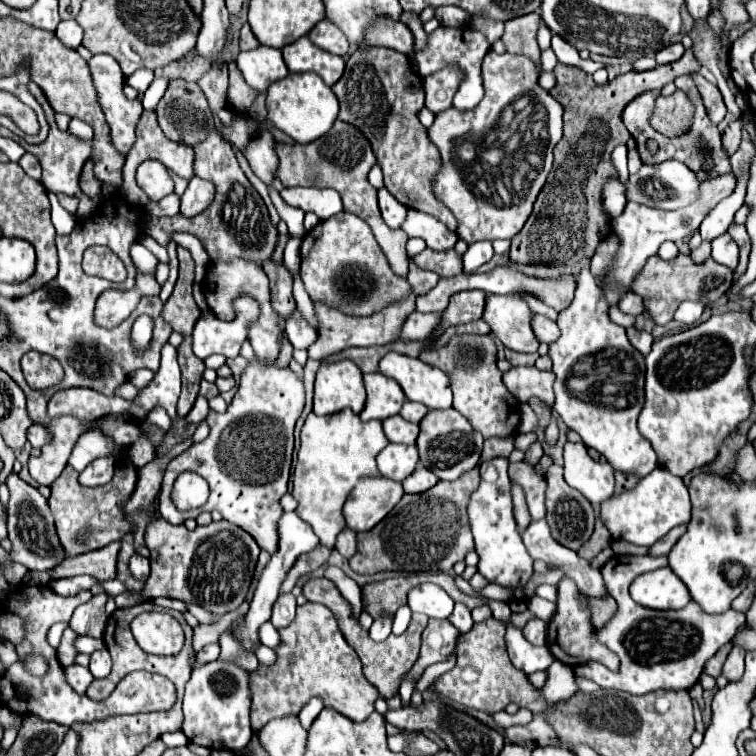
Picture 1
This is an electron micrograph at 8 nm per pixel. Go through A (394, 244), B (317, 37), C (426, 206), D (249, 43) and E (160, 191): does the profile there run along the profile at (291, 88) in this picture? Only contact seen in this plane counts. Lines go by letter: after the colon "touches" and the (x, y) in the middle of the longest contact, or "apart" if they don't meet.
A: touches (318, 137)
B: apart
C: touches (337, 100)
D: apart
E: apart

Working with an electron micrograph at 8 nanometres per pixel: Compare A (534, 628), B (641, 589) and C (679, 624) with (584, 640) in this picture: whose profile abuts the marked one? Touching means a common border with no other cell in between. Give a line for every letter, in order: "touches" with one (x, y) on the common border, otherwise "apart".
A: touches (547, 633)
B: apart
C: touches (612, 651)

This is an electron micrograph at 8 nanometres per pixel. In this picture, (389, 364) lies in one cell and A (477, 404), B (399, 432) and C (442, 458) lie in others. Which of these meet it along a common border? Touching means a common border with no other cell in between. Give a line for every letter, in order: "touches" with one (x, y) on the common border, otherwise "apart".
A: touches (444, 373)
B: apart
C: touches (441, 408)

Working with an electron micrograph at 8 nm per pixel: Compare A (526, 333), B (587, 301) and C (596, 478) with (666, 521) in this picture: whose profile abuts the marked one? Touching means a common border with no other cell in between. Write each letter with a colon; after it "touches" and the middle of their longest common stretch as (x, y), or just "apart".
A: apart
B: touches (649, 473)
C: touches (603, 500)

